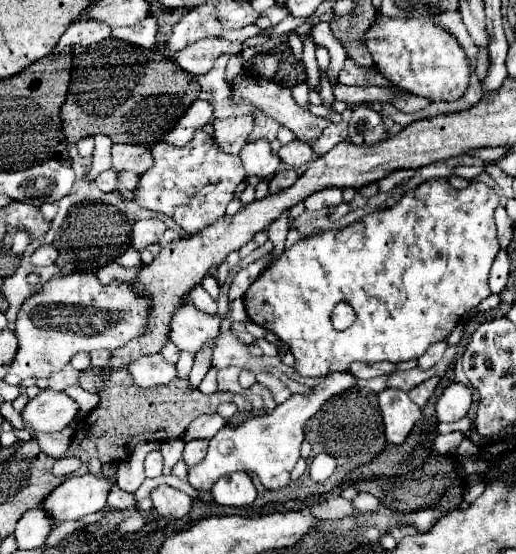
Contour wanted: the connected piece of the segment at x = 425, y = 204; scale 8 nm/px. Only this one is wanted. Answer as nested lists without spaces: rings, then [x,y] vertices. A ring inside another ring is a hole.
[[[432,179],[426,181],[424,185],[420,185],[418,189],[410,189],[404,193],[404,197],[390,209],[382,209],[382,211],[374,211],[370,215],[366,215],[362,221],[348,225],[344,229],[338,231],[324,231],[324,233],[316,233],[308,239],[302,239],[300,243],[296,243],[292,249],[286,249],[280,259],[266,269],[246,291],[244,295],[244,303],[246,303],[246,311],[250,321],[254,321],[256,325],[276,333],[286,345],[290,345],[290,351],[296,357],[296,371],[304,377],[324,377],[328,373],[334,371],[348,371],[352,361],[368,361],[368,363],[376,363],[376,361],[392,361],[392,363],[400,363],[400,361],[408,361],[408,359],[418,359],[420,355],[424,355],[424,351],[436,343],[436,341],[444,341],[450,331],[458,325],[458,321],[470,311],[474,309],[482,299],[486,299],[490,295],[488,289],[488,273],[490,267],[494,263],[494,257],[500,249],[498,239],[496,239],[496,225],[494,225],[494,209],[498,205],[498,195],[496,191],[492,191],[488,185],[484,183],[476,183],[472,181],[466,189],[454,189],[450,187],[448,179]],[[338,303],[348,303],[354,313],[356,313],[356,321],[344,329],[344,331],[336,331],[332,327],[330,321],[330,313]]]

